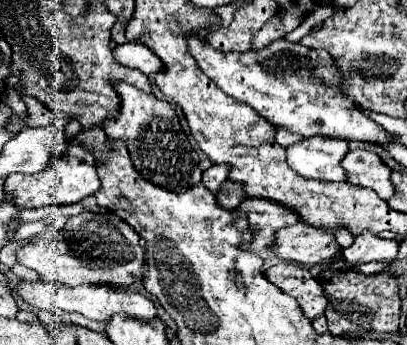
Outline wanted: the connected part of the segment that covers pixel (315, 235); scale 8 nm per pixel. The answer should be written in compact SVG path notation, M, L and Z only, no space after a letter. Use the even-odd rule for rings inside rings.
M299 221L299 225L279 229L275 251L281 259L317 265L331 263L341 251L341 245L335 241L335 235L329 229Z

